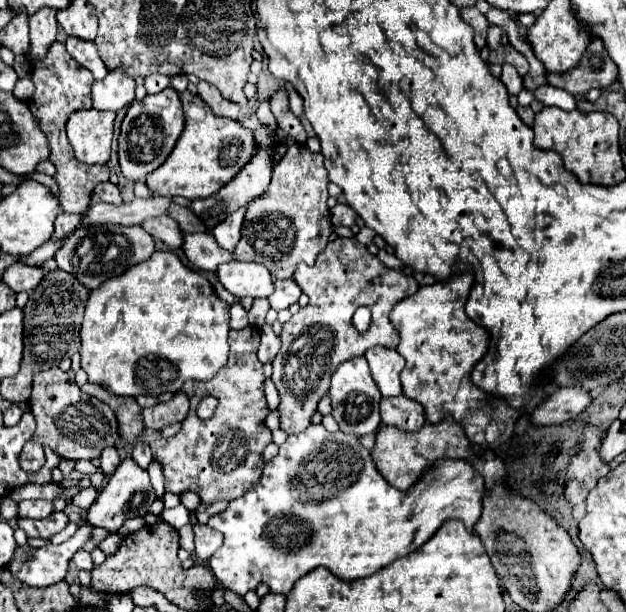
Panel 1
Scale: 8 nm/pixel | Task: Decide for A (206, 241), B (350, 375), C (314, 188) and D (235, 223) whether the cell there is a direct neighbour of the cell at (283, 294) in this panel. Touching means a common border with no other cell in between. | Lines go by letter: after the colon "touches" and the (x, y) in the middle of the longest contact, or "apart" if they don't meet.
A: apart
B: apart
C: touches (283, 279)
D: apart

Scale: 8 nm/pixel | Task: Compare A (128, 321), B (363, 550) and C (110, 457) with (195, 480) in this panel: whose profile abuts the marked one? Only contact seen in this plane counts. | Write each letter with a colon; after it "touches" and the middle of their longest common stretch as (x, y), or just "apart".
A: touches (219, 370)
B: touches (251, 486)
C: apart

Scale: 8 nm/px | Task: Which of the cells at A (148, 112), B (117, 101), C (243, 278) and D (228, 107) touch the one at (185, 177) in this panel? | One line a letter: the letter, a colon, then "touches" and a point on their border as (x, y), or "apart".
A: touches (176, 141)
B: apart
C: apart
D: touches (213, 110)

